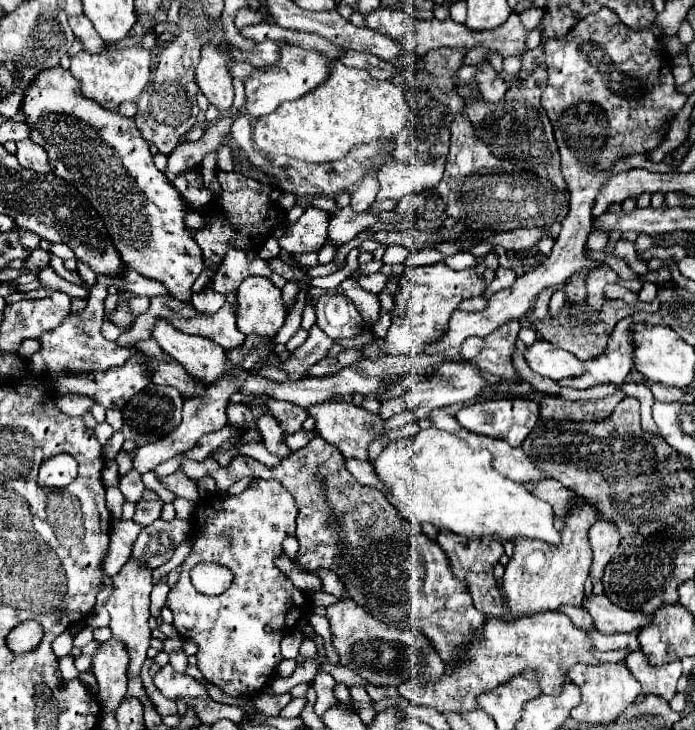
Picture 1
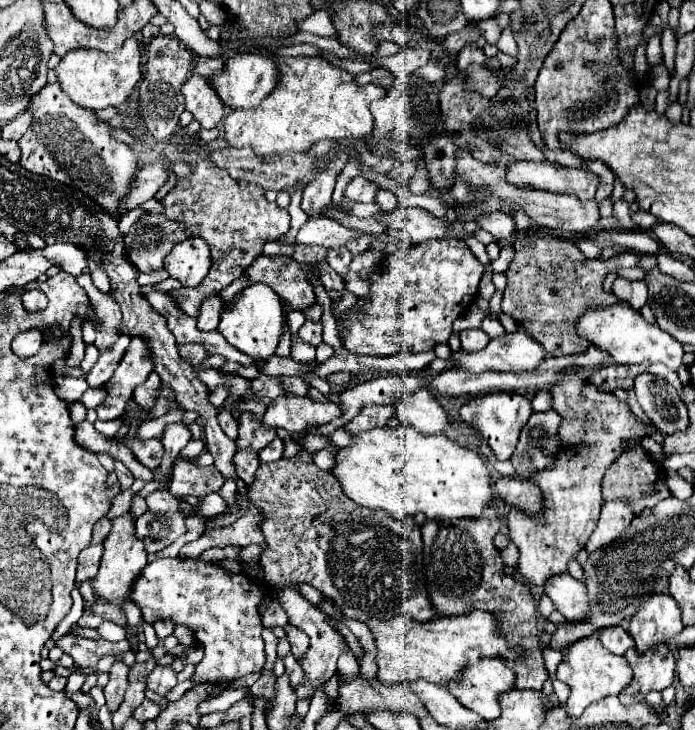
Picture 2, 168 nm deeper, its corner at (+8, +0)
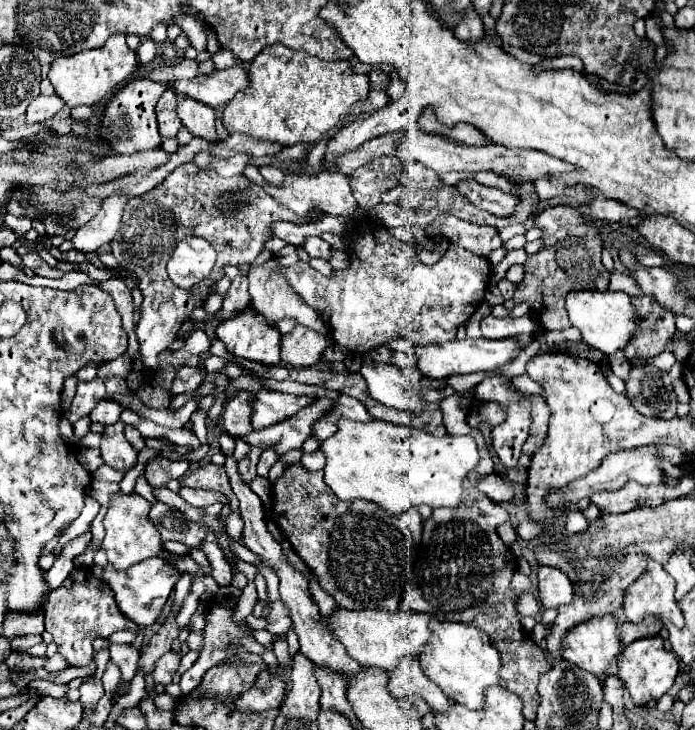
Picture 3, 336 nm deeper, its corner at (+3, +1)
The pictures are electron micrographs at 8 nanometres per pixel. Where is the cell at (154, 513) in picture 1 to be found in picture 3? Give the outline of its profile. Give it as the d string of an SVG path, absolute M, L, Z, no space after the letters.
M183 487L179 491L179 495L193 507L207 507L207 505L213 505L213 503L229 503L229 499L223 495L223 493L215 493L215 491L209 491L209 489L189 489L189 487Z

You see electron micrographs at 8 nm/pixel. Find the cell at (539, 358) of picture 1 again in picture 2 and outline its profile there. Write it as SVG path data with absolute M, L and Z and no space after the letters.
M526 332L506 334L502 338L490 340L490 344L480 352L452 352L450 360L456 362L456 368L468 372L484 372L484 370L506 370L506 372L532 372L536 370L546 358L546 350L542 350L540 342L534 342Z

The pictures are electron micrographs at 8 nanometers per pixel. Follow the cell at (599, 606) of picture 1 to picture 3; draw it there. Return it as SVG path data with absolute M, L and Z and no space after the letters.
M541 567L537 573L537 597L543 607L561 607L573 601L573 587L567 575L553 567Z

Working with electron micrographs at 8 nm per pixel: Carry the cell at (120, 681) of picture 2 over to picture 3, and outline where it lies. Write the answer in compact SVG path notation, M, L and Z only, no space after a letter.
M111 645L111 661L115 665L119 665L123 681L129 683L137 671L137 659L139 659L139 651L131 645Z

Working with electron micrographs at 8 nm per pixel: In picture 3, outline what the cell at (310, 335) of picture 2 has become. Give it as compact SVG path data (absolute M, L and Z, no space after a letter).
M297 325L281 337L281 363L291 367L311 367L321 359L327 345L331 345L327 335L319 335L303 325Z

